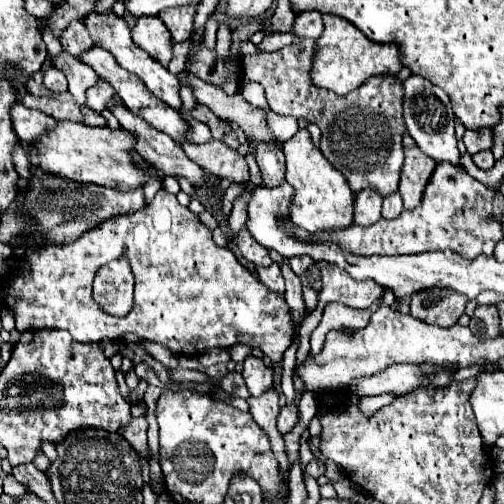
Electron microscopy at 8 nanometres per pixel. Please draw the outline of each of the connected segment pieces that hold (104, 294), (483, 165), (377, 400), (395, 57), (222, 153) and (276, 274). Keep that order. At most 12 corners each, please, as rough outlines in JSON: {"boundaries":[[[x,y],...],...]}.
{"boundaries":[[[125,256],[97,272],[93,298],[107,314],[129,314],[133,274]],[[491,150],[473,154],[481,170],[493,168],[495,158]],[[395,394],[365,396],[359,408],[365,414],[375,414],[379,408],[391,404]],[[323,14],[311,82],[349,94],[401,70],[399,48]],[[225,142],[183,144],[205,172],[249,182],[245,158]],[[279,264],[255,268],[259,280],[273,292],[285,292]]]}

